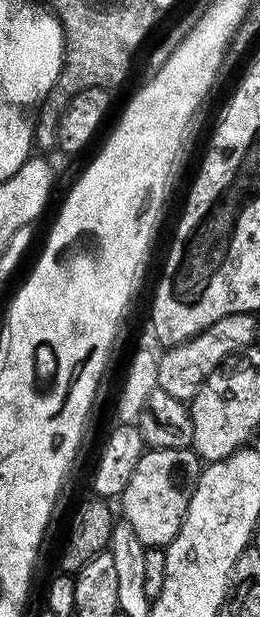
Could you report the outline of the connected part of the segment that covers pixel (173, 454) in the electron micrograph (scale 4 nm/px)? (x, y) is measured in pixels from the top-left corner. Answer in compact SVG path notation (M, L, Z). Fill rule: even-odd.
M149 448L141 455L127 488L121 494L119 505L125 513L122 514L124 522L135 528L135 536L139 536L145 547L164 548L172 542L185 519L198 473L199 459L192 449Z

